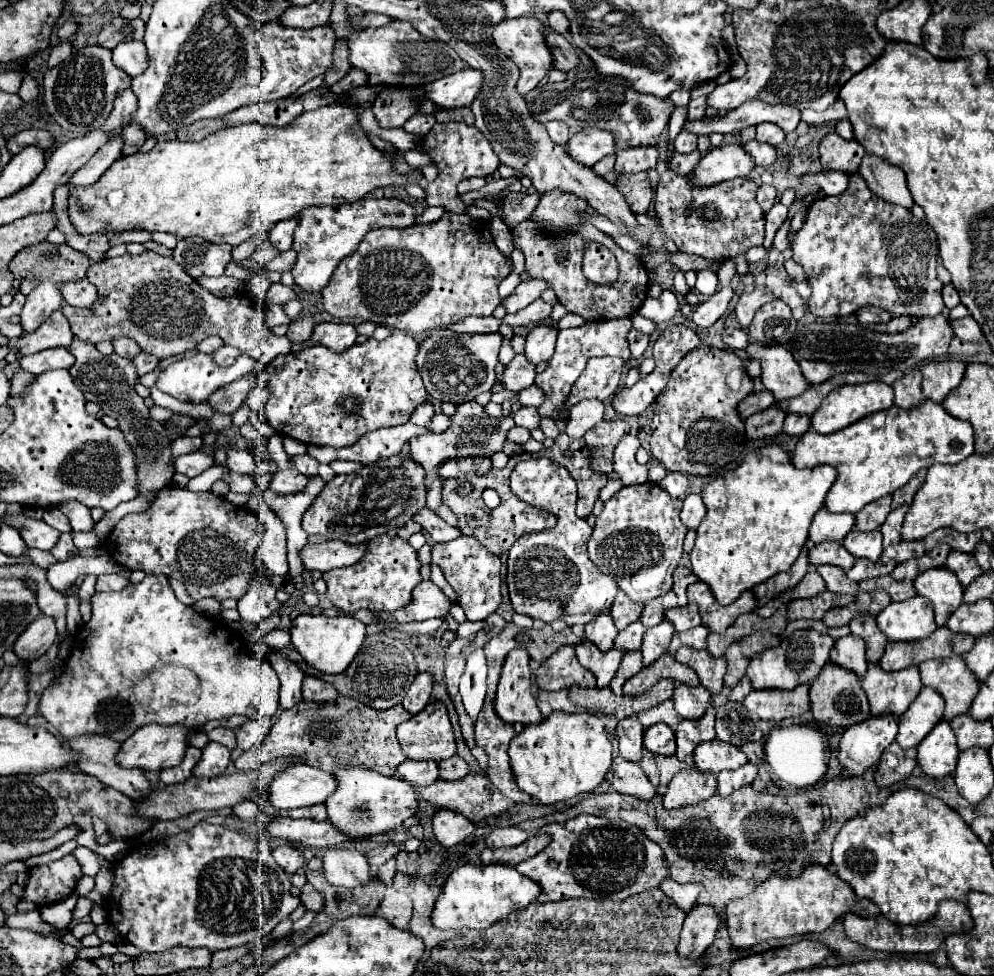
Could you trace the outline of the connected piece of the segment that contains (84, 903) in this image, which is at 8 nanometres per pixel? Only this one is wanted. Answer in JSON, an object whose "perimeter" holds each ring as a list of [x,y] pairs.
{"perimeter":[[[79,897],[77,905],[75,905],[75,909],[73,909],[75,921],[81,921],[83,917],[87,917],[89,911],[91,911],[91,907],[93,907],[93,901],[89,901],[89,899],[85,899],[85,897]]]}

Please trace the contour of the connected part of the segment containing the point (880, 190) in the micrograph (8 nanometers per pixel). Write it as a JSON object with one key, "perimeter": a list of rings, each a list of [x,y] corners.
{"perimeter":[[[865,155],[859,167],[859,175],[867,181],[869,189],[881,195],[883,199],[901,205],[905,209],[913,207],[915,201],[907,189],[905,173],[901,171],[901,167],[885,163],[885,159],[877,155]]]}

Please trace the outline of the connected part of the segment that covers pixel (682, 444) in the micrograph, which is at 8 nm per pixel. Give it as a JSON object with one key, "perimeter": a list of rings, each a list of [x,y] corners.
{"perimeter":[[[697,347],[689,351],[681,363],[673,369],[665,391],[655,399],[655,415],[651,421],[651,455],[667,469],[679,471],[695,477],[719,477],[741,463],[745,455],[745,425],[737,417],[737,405],[753,391],[753,379],[747,375],[743,361],[733,351],[723,351],[715,347]]]}

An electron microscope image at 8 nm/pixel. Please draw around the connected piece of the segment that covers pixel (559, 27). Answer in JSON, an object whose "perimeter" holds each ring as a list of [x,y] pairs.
{"perimeter":[[[561,11],[549,13],[549,15],[547,15],[547,23],[549,23],[549,27],[551,27],[553,31],[557,31],[557,33],[565,33],[565,31],[569,29],[569,21],[567,21],[565,13],[561,13]]]}

